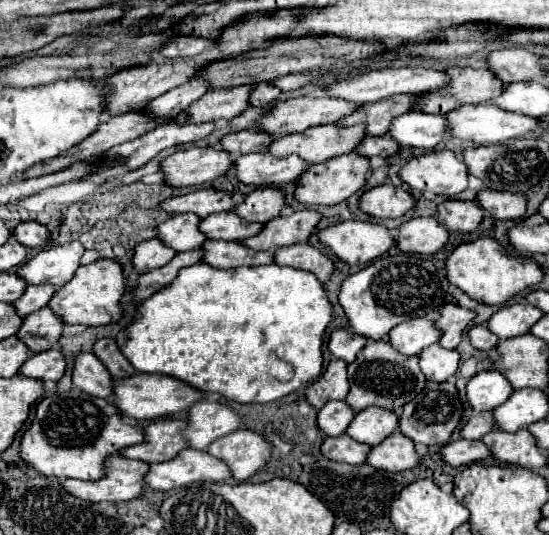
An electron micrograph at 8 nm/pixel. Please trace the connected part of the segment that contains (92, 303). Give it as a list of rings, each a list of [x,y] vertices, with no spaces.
[[[96,260],[92,264],[80,266],[78,274],[66,286],[54,292],[48,308],[64,320],[64,324],[84,324],[84,326],[102,326],[120,318],[120,298],[124,292],[122,266],[114,260]]]

